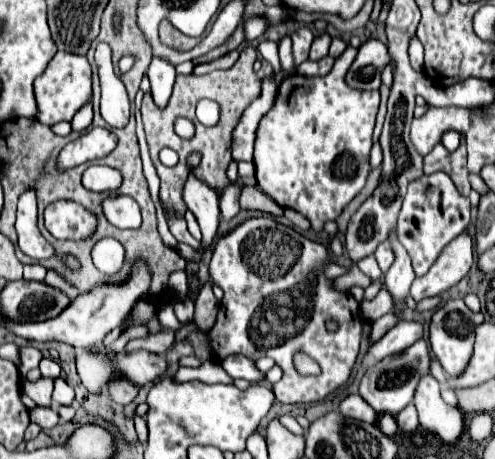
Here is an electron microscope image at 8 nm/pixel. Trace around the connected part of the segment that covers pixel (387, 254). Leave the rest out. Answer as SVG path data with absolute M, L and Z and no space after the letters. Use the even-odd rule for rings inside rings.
M387 240L387 242L379 244L379 248L375 250L375 260L379 262L379 268L381 268L383 272L387 272L387 270L391 268L393 258L395 258L395 254L391 252L391 242Z

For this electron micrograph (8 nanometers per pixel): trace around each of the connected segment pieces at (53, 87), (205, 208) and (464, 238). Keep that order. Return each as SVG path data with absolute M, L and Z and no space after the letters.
M57 52L49 62L43 76L35 80L35 100L37 100L37 120L41 124L57 124L61 120L71 122L75 112L89 100L91 96L91 66L85 56Z
M189 176L185 190L183 190L183 200L187 204L187 208L195 214L199 226L201 226L201 246L203 252L207 248L211 248L211 244L217 238L217 228L219 228L219 200L215 196L215 192L203 184L201 180L197 180L195 176Z
M465 230L443 248L441 256L435 260L435 264L425 276L415 278L411 286L411 296L419 302L423 298L431 298L449 290L461 278L467 276L473 262L475 262L475 240L469 234L469 230Z

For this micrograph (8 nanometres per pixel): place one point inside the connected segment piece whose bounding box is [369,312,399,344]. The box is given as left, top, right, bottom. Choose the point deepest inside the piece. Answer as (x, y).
(379, 328)

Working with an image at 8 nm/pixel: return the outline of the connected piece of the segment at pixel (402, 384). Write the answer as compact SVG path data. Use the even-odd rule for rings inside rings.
M425 338L417 340L413 346L409 346L407 350L395 354L395 356L387 356L383 360L379 360L377 364L373 364L359 386L359 394L379 412L379 414L391 414L397 416L407 404L411 404L413 396L415 396L415 388L419 384L419 376L427 376L429 374L429 366L431 366L431 354L429 354L429 344Z

